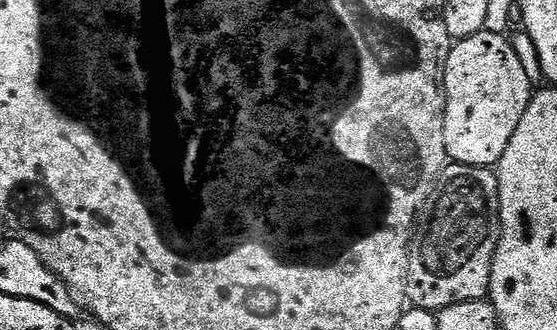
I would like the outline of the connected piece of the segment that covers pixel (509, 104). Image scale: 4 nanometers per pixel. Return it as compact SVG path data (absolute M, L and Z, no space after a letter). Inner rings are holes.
M481 30L473 37L458 40L451 48L443 66L443 93L447 96L445 149L450 162L470 167L494 168L505 153L509 141L513 141L513 133L517 133L517 125L521 125L525 109L529 109L533 94L531 75L527 72L522 57L515 52L514 45L507 39L509 38L506 34L498 35Z

